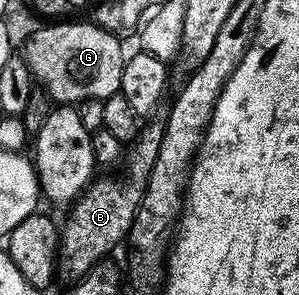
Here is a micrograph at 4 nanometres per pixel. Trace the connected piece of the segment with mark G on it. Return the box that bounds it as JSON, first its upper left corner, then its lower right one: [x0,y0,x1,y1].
[25,20,125,104]

